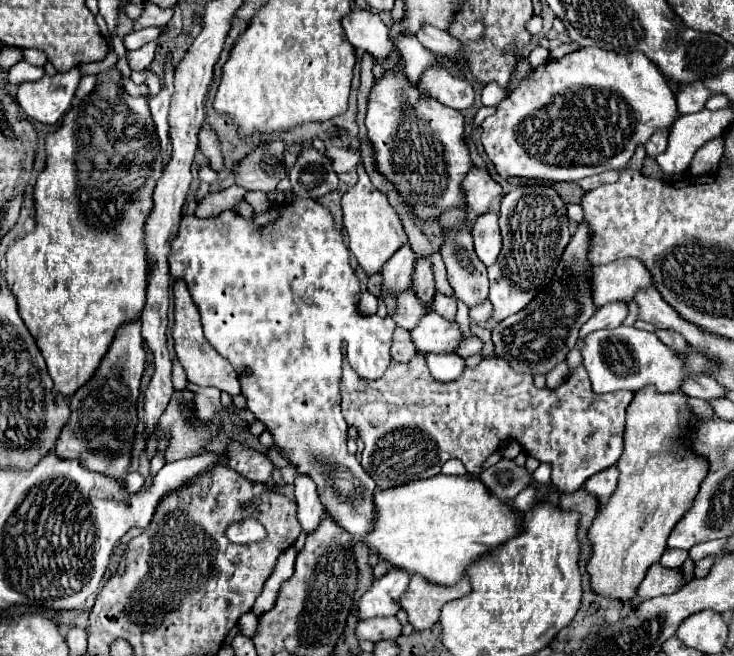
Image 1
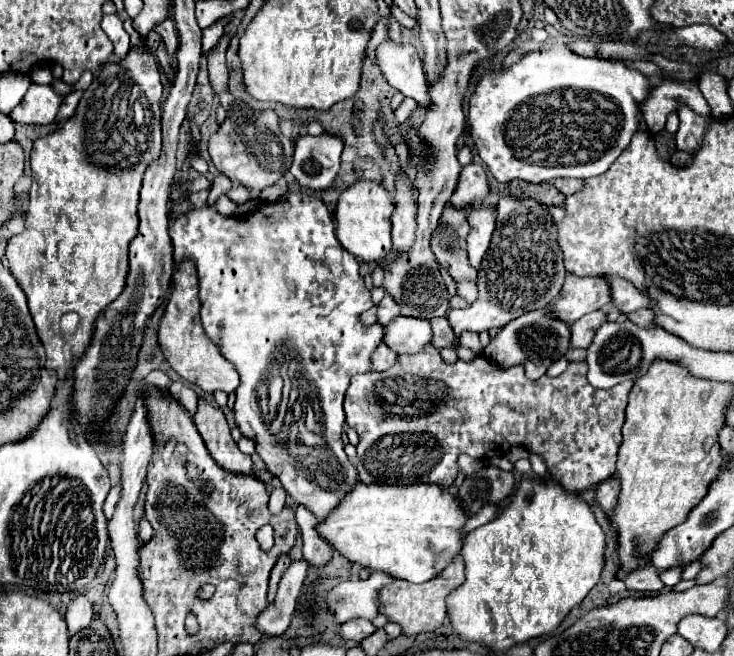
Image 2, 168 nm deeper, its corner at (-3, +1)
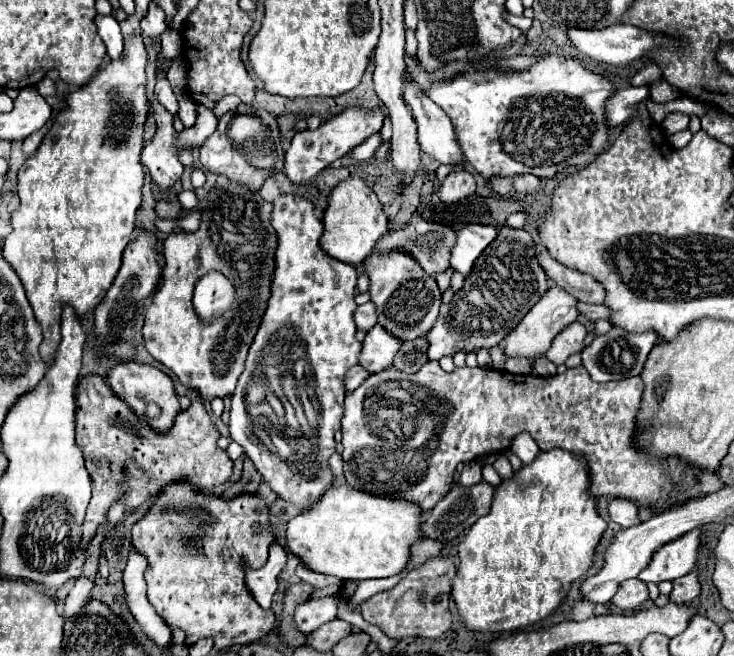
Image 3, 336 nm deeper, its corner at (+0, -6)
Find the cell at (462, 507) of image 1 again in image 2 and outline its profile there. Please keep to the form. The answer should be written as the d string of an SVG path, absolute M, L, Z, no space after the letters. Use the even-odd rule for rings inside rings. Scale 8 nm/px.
M358 483L352 493L334 509L332 517L324 519L318 529L334 545L334 549L350 561L356 561L370 571L384 571L390 577L406 579L412 583L426 583L438 577L448 563L460 553L464 541L464 525L468 513L462 501L452 495L446 487L436 483L416 483L416 485L364 485Z

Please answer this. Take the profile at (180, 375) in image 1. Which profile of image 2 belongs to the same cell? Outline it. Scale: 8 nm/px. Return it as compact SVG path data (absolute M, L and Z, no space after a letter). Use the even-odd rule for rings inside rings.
M174 383L174 385L170 385L168 391L170 391L170 395L174 395L176 403L180 403L190 415L196 415L200 397L196 395L194 389L190 389L190 387L186 387L186 385L180 385L180 383Z

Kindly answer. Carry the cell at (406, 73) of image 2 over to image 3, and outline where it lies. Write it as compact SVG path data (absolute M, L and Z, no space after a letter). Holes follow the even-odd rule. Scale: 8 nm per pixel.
M405 82L403 98L413 110L413 118L419 130L421 150L441 164L463 166L465 156L457 142L455 128L449 116L437 104L433 104L427 96L421 96L421 90L417 84Z

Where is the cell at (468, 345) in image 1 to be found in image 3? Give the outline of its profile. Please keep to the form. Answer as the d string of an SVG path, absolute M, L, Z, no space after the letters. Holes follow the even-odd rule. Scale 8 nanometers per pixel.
M417 338L399 348L391 368L401 372L417 372L425 362L425 338Z

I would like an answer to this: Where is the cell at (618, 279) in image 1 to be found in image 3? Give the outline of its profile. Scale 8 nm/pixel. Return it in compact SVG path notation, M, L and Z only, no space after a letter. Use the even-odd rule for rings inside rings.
M553 286L545 296L541 296L541 300L521 318L521 322L515 326L515 330L503 340L501 348L505 352L507 358L537 358L543 356L549 350L549 344L553 340L553 336L557 336L557 332L561 332L565 326L569 326L571 322L575 322L575 318L579 316L577 308L575 308L577 300L573 296L569 296L567 292L561 292L561 288Z

